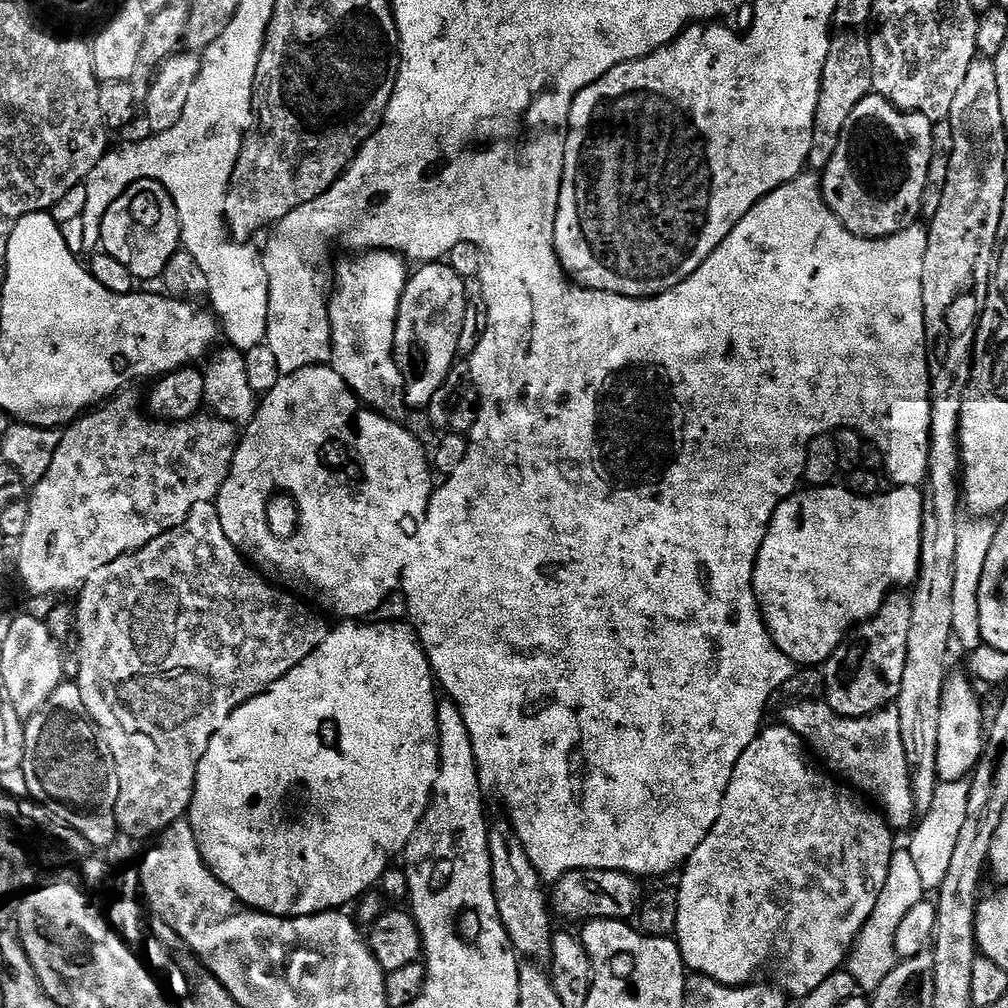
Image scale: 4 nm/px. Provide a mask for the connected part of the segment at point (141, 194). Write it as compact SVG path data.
M139 180L109 204L106 214L99 217L103 251L109 252L130 270L137 282L159 281L167 263L182 248L180 219L174 198L156 180Z

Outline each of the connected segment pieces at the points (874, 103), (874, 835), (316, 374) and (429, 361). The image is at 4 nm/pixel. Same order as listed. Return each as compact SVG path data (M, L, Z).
M875 94L854 106L834 158L822 169L824 200L846 230L865 240L882 240L921 219L922 194L932 157L933 123L917 112L903 112Z
M777 722L773 728L765 727L760 731L754 738L754 742L750 742L746 754L742 754L742 758L738 758L738 766L734 766L734 774L730 778L730 786L726 790L726 798L722 802L722 810L718 814L718 822L714 822L710 834L706 834L706 838L698 846L698 850L694 850L694 854L679 873L679 876L681 875L680 884L678 883L676 893L678 922L674 939L680 945L680 953L685 965L693 973L709 976L723 984L747 986L753 983L759 977L756 975L765 968L773 976L771 979L789 997L803 998L806 994L810 994L810 990L814 990L814 986L826 982L826 978L830 978L830 974L841 971L845 967L856 943L856 937L860 935L864 923L870 918L870 914L878 902L878 894L882 894L882 886L886 886L886 878L890 874L890 866L892 865L894 851L892 835L894 832L888 821L875 807L872 807L873 809L867 808L863 804L865 801L851 787L837 782L827 771L824 771L825 773L819 772L808 761L807 755L809 756L806 745L796 731Z
M313 366L281 375L278 386L263 393L256 416L239 437L232 469L214 503L218 518L222 518L222 530L226 530L226 538L230 538L230 542L240 553L248 558L257 556L270 571L277 572L284 579L282 584L285 589L307 598L321 609L329 608L330 611L337 612L340 618L356 622L361 618L371 617L378 606L382 606L382 602L386 602L386 598L390 598L390 594L401 587L404 571L418 552L420 525L424 522L434 491L432 476L434 477L434 468L430 463L429 453L424 453L424 448L414 433L407 432L395 419L361 404L335 368Z
M424 262L420 268L408 277L408 285L402 294L402 302L398 306L398 318L394 330L394 354L398 362L398 370L404 379L404 402L409 409L427 409L430 398L438 391L438 386L446 382L446 374L450 374L453 364L458 360L458 338L462 334L462 326L466 318L469 289L466 281L444 262Z

